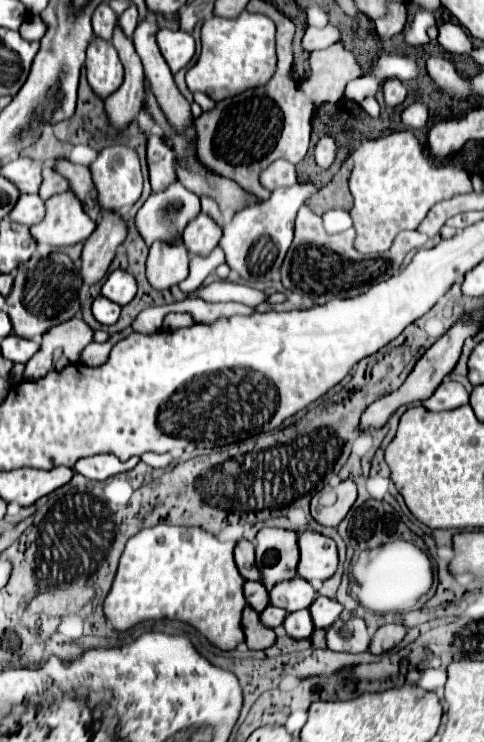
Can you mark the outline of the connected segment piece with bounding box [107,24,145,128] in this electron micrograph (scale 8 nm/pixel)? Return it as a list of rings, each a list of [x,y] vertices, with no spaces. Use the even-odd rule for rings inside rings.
[[[115,24],[115,32],[111,38],[113,46],[119,52],[119,58],[125,66],[125,82],[117,92],[113,92],[107,98],[107,120],[115,124],[115,128],[127,128],[131,120],[139,114],[143,106],[143,94],[145,94],[145,76],[143,76],[143,66],[141,60],[135,52],[133,40],[123,36],[123,30],[119,24]]]

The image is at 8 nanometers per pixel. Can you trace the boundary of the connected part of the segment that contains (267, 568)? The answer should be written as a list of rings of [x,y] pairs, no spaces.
[[[261,528],[255,536],[255,562],[265,588],[297,576],[299,546],[297,532],[283,528]]]

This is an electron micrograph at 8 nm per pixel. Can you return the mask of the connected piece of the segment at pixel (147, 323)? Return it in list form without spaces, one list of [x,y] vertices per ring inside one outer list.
[[[151,306],[147,310],[143,310],[135,322],[133,322],[133,330],[135,332],[149,332],[149,334],[155,334],[161,330],[161,322],[165,318],[165,314],[173,312],[173,306]]]

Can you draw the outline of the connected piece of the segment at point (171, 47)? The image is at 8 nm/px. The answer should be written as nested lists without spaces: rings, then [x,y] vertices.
[[[159,30],[157,44],[159,44],[159,50],[161,50],[161,54],[163,54],[163,58],[169,64],[173,74],[177,70],[181,70],[195,54],[193,36],[187,32],[181,32],[181,30],[175,30],[175,32]]]

